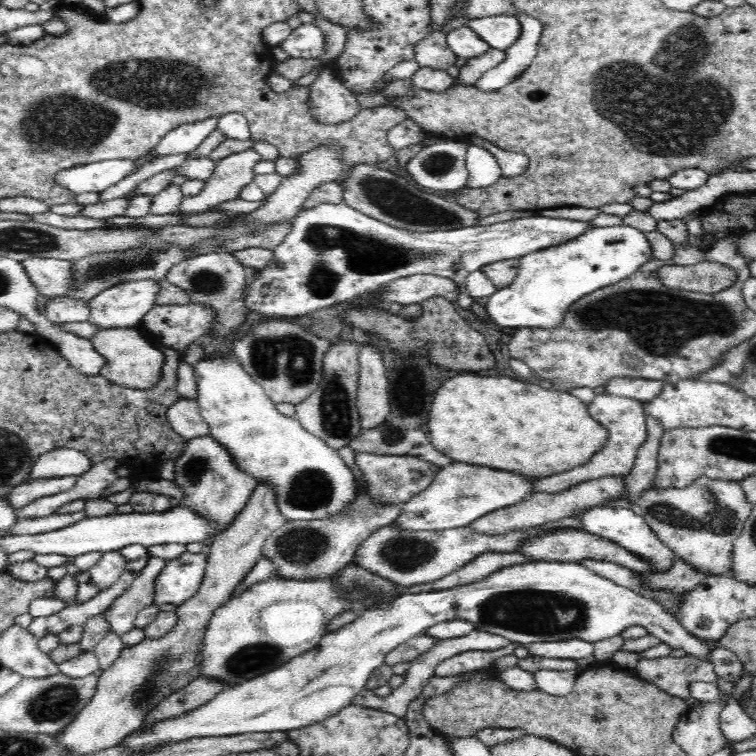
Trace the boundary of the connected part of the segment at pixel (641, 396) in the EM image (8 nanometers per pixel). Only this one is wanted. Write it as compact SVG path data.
M612 377L605 384L605 392L616 396L634 398L643 403L656 398L664 388L666 382L632 377Z

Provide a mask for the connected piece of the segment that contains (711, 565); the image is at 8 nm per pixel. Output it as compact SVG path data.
M701 476L686 488L648 488L640 494L640 498L630 508L646 519L654 534L669 546L678 558L695 568L698 572L716 576L731 572L733 544L740 536L746 519L751 515L752 506L746 500L744 489L740 482L708 478Z

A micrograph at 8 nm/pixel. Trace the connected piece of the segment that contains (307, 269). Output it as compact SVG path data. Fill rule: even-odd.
M323 202L315 208L300 208L292 222L291 234L286 236L284 243L273 251L272 263L255 276L244 298L248 311L257 312L260 316L266 316L266 319L292 319L296 316L305 316L360 294L372 294L397 278L413 274L435 274L454 280L458 285L459 305L463 309L471 310L473 298L465 289L465 282L470 273L494 262L520 260L544 248L560 246L559 244L576 239L593 228L587 222L578 222L578 220L533 215L530 218L518 218L518 220L498 222L490 226L475 225L450 231L418 233L389 226L352 209L343 202Z

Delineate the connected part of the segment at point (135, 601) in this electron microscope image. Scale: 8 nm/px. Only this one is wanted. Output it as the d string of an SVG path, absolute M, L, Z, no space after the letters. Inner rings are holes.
M150 556L140 576L103 614L111 632L121 636L135 627L137 614L154 602L154 582L166 562L163 558Z

